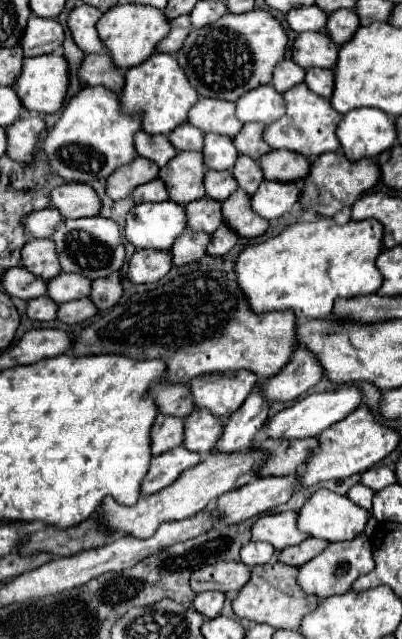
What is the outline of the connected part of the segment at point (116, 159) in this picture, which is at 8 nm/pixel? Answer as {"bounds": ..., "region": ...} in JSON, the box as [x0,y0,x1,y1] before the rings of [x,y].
{"bounds":[41,86,139,228],"region":[[[103,86],[81,88],[63,108],[63,116],[47,132],[41,150],[51,164],[53,174],[61,176],[65,182],[83,182],[93,186],[93,190],[103,198],[101,216],[115,220],[121,228],[125,224],[127,212],[133,208],[133,202],[105,202],[105,178],[119,166],[129,164],[135,156],[133,134],[139,130],[139,118],[121,114],[119,96]]]}

